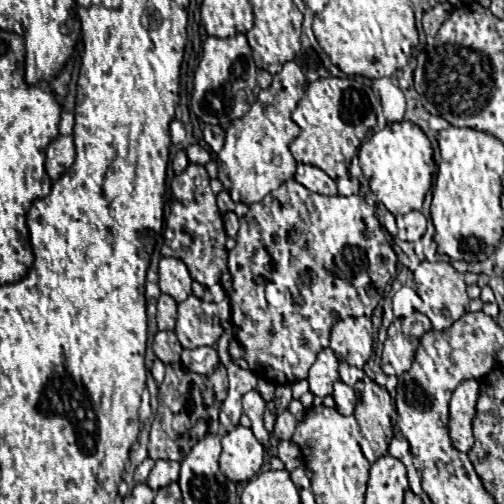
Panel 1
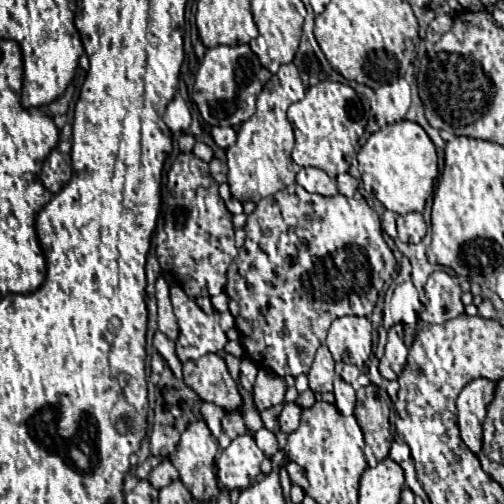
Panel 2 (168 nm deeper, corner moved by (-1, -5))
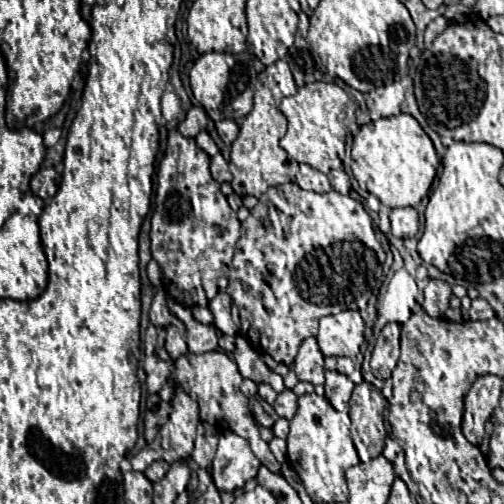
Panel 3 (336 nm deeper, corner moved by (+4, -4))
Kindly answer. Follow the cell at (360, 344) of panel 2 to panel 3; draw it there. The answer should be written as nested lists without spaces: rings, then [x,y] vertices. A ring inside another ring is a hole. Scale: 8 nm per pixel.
[[[345,310],[319,320],[317,344],[323,356],[349,356],[355,358],[363,344],[363,318],[357,310]]]

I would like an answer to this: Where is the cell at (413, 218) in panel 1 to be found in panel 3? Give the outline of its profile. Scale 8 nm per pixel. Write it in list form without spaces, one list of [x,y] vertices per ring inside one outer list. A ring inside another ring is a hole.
[[[393,208],[389,214],[391,230],[395,238],[413,238],[419,230],[415,208]]]

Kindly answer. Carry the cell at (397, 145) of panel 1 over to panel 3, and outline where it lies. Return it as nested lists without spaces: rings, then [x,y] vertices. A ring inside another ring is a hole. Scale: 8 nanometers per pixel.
[[[407,114],[379,118],[361,126],[357,136],[353,138],[351,158],[351,170],[359,186],[365,186],[371,194],[381,200],[381,204],[389,208],[415,208],[421,198],[429,194],[439,166],[439,158],[435,154],[431,138],[425,134],[419,122]]]

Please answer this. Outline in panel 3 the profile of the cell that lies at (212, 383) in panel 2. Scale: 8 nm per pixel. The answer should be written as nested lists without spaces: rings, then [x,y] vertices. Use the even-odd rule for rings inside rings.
[[[219,350],[205,352],[205,354],[189,352],[189,354],[183,354],[179,360],[175,360],[175,380],[199,404],[199,416],[203,422],[209,422],[209,424],[215,424],[221,428],[229,428],[231,432],[243,436],[249,442],[253,454],[261,460],[261,464],[265,464],[271,472],[279,474],[279,462],[271,454],[269,444],[265,440],[261,440],[257,422],[253,420],[251,410],[249,410],[249,400],[241,392],[243,378],[239,376],[235,360],[231,360],[225,352],[219,352]]]

